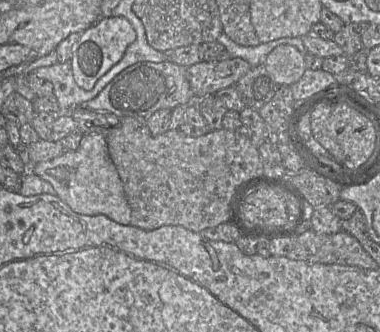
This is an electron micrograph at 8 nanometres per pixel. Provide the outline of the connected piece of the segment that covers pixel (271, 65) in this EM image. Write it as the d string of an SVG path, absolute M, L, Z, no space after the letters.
M281 44L274 48L268 54L264 65L278 86L291 86L298 82L307 69L304 55L289 44Z

